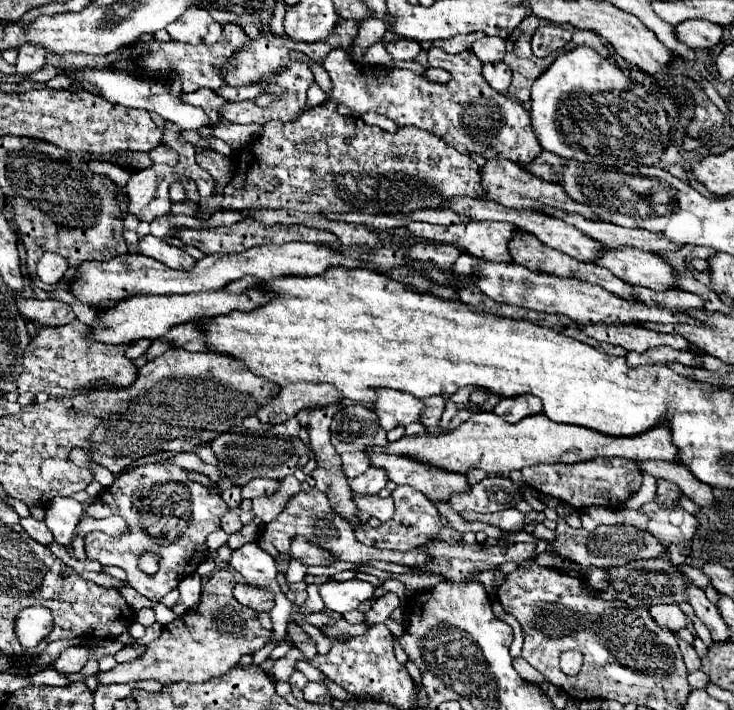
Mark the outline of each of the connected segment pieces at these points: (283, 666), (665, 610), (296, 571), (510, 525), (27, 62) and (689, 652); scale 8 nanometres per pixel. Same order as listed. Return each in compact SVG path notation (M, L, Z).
M292 647L286 657L278 659L278 661L274 663L274 667L272 667L272 677L274 677L276 681L288 681L288 677L294 673L294 665L296 665L296 661L298 661L300 657L304 657L304 655L302 655L296 647Z
M654 605L650 609L650 615L652 619L656 619L656 623L668 627L668 631L672 633L678 633L680 629L688 627L688 617L678 605Z
M290 559L290 569L288 569L288 573L286 573L288 583L302 581L304 575L306 575L306 565L304 565L300 559Z
M506 509L506 511L498 511L498 513L474 513L474 511L464 511L462 515L466 521L484 521L490 525L496 525L504 531L522 531L524 525L524 513L520 513L518 509Z
M24 45L18 49L18 59L16 59L16 73L18 75L30 75L40 71L46 65L46 51L42 47L34 45Z
M680 639L678 643L680 643L682 659L684 659L684 663L686 663L686 669L688 669L688 673L692 673L692 671L698 671L698 669L700 669L700 659L698 659L698 655L696 655L694 647L690 647L690 645L688 645L684 639Z

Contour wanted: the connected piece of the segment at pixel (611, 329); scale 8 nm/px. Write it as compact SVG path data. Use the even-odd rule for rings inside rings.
M588 325L588 327L580 327L588 337L610 343L610 345L618 345L624 347L626 351L636 351L636 353L644 353L652 347L658 345L668 345L672 349L688 349L690 343L682 337L682 335L666 335L666 333L658 333L658 331L650 331L646 327L624 327L624 325Z

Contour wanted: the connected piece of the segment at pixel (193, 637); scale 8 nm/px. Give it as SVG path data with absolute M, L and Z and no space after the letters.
M226 569L214 571L202 589L200 603L174 623L166 625L162 635L148 643L142 657L116 665L108 673L98 673L98 683L130 683L138 679L156 679L162 683L206 683L228 673L242 655L262 649L270 641L270 633L262 633L256 613L240 605L234 595L234 575Z

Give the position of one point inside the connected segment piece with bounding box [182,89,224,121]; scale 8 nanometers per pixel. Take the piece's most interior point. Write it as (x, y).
(208, 100)

